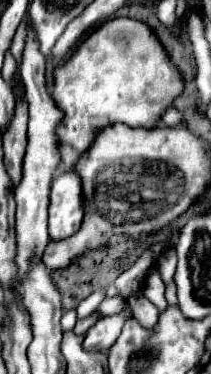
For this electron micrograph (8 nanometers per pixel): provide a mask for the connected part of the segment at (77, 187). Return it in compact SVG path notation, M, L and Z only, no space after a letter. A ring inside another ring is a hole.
M75 171L55 175L49 195L49 235L51 239L71 237L83 221L83 187Z

